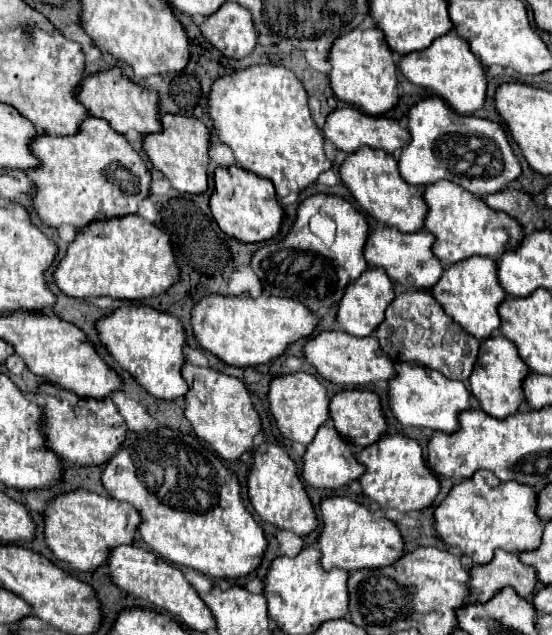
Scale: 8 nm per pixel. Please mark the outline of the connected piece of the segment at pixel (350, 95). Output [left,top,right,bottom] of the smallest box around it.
[330,28,398,116]

